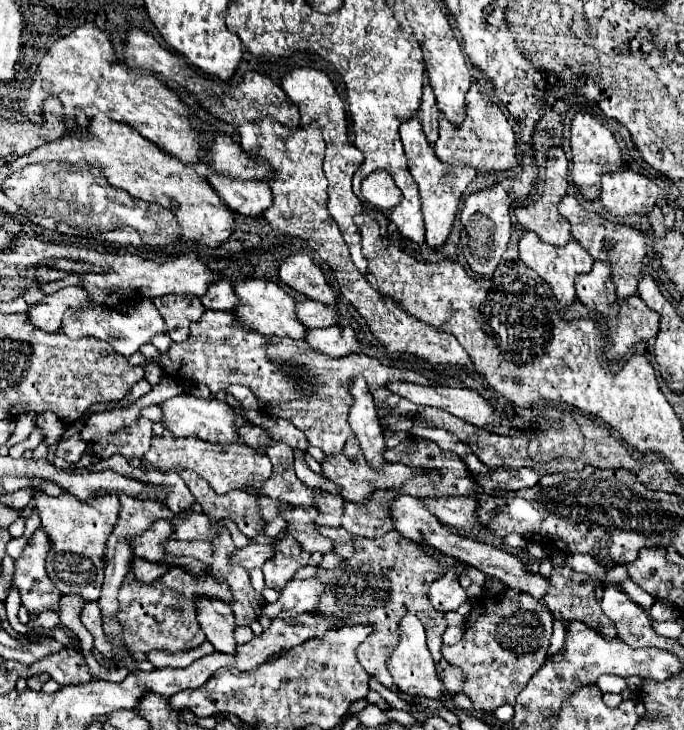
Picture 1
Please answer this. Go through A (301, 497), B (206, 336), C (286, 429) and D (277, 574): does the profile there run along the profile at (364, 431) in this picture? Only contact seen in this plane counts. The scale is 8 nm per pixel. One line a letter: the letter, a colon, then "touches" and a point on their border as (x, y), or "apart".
A: apart
B: touches (351, 399)
C: apart
D: apart

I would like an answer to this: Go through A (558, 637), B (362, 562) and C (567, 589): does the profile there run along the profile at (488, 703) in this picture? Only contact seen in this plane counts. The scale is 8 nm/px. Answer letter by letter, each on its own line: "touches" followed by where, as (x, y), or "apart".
A: touches (550, 639)
B: touches (454, 665)
C: touches (547, 610)

